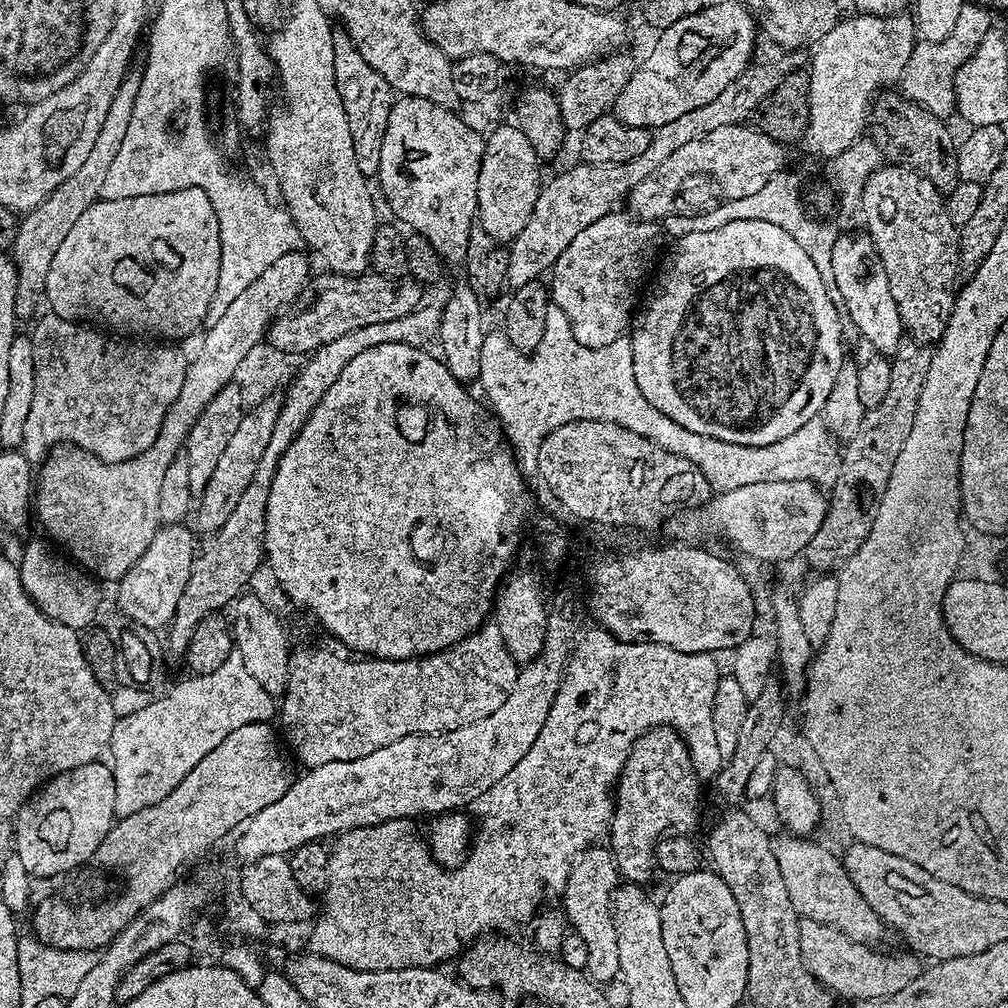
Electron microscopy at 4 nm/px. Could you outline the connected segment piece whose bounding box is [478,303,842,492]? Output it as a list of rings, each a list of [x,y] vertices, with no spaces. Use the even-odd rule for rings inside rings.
[[[549,303],[546,310],[546,334],[542,334],[542,342],[531,354],[518,351],[503,331],[485,335],[479,384],[488,395],[491,411],[502,421],[521,472],[528,478],[537,475],[538,450],[544,439],[558,426],[575,420],[605,420],[634,430],[634,434],[694,462],[713,489],[721,492],[751,486],[753,482],[809,480],[811,484],[831,486],[840,473],[841,449],[820,418],[806,422],[779,442],[770,442],[770,446],[731,444],[678,426],[678,422],[650,406],[642,390],[638,390],[632,342],[627,335],[619,336],[610,346],[582,346],[574,338],[566,314],[554,303]]]

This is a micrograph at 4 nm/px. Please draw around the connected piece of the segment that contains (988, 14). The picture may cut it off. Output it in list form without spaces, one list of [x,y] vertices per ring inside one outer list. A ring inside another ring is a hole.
[[[965,2],[958,13],[958,23],[950,30],[942,42],[920,40],[910,54],[910,62],[904,68],[904,74],[898,81],[898,88],[907,99],[930,110],[935,116],[948,118],[956,112],[956,75],[958,70],[978,50],[982,38],[993,28],[993,13],[979,2]]]

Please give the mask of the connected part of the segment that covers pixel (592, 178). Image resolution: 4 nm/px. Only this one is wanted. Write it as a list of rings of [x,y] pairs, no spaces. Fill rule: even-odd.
[[[759,62],[753,63],[745,72],[738,74],[738,78],[734,78],[734,82],[730,82],[730,86],[726,86],[726,90],[722,90],[722,94],[718,94],[718,98],[714,98],[714,102],[706,102],[706,106],[698,106],[698,110],[690,110],[690,114],[682,114],[680,117],[674,118],[674,122],[666,122],[666,126],[655,129],[650,138],[650,146],[646,146],[646,151],[643,154],[638,154],[638,158],[630,158],[630,162],[618,162],[610,166],[576,162],[573,168],[558,173],[549,184],[547,181],[541,187],[538,202],[534,202],[534,214],[530,214],[526,226],[522,226],[522,231],[510,242],[507,287],[515,290],[526,286],[526,282],[540,280],[543,277],[543,272],[544,275],[551,273],[562,254],[562,250],[566,250],[566,246],[570,246],[570,242],[574,242],[574,238],[578,238],[578,234],[582,234],[582,230],[586,230],[586,226],[591,226],[593,222],[598,222],[598,218],[613,211],[619,205],[616,204],[619,200],[620,203],[627,201],[634,186],[638,186],[638,182],[642,182],[642,178],[650,178],[650,174],[654,174],[654,170],[658,170],[658,166],[662,166],[662,162],[666,162],[666,158],[670,158],[670,154],[674,154],[674,150],[710,134],[710,130],[719,130],[722,126],[745,123],[749,119],[747,116],[751,112],[753,115],[759,109],[760,100],[766,98],[766,94],[770,94],[770,90],[774,90],[775,85],[775,79],[770,78],[768,80],[767,66],[759,64]]]

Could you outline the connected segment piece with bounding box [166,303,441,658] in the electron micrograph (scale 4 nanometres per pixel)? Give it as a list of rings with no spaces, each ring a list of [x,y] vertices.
[[[425,303],[423,306],[414,309],[410,314],[406,314],[406,318],[394,318],[394,322],[374,322],[374,326],[362,326],[362,330],[350,330],[350,334],[342,334],[342,338],[334,338],[334,342],[326,342],[305,359],[308,361],[305,362],[304,369],[297,374],[292,385],[289,386],[288,394],[283,395],[278,422],[274,422],[274,434],[270,437],[270,443],[266,446],[266,454],[262,454],[262,462],[258,462],[258,470],[254,470],[254,478],[250,478],[250,486],[246,486],[242,498],[238,498],[238,506],[234,506],[234,514],[230,514],[230,518],[226,518],[224,525],[209,539],[212,541],[205,548],[201,547],[198,555],[193,559],[190,582],[186,582],[186,590],[182,592],[182,598],[178,600],[178,610],[174,610],[172,623],[166,629],[166,635],[168,635],[168,640],[166,636],[166,648],[171,655],[173,652],[179,658],[183,657],[198,622],[202,622],[202,618],[206,618],[214,611],[224,610],[228,603],[229,607],[247,589],[244,587],[247,586],[248,579],[259,570],[260,564],[262,568],[262,561],[265,559],[266,502],[270,498],[272,479],[282,454],[292,445],[294,438],[308,421],[308,416],[314,410],[314,406],[318,406],[318,402],[324,397],[326,390],[330,390],[330,386],[334,384],[338,374],[342,374],[342,370],[346,370],[350,358],[358,358],[358,354],[362,354],[362,350],[370,350],[374,346],[382,346],[383,344],[409,344],[419,348],[428,346],[431,340],[433,343],[437,339],[440,330],[441,309],[437,305],[435,308],[434,305],[427,304]]]

